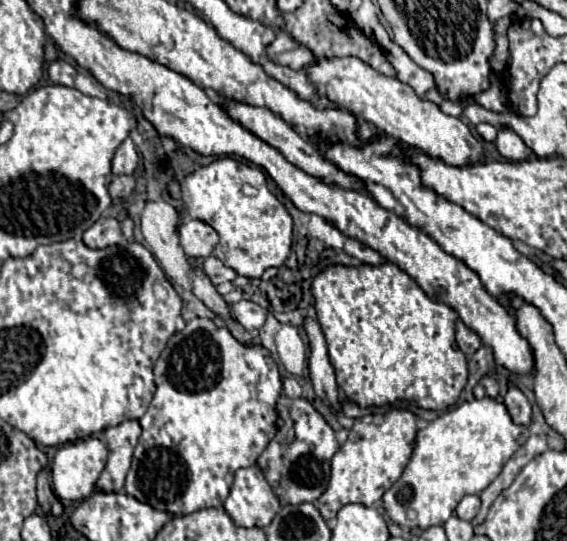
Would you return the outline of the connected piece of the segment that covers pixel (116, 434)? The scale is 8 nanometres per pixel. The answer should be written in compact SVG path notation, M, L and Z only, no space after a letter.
M126 420L120 426L106 428L104 440L108 444L110 456L106 462L104 472L100 474L96 488L102 492L118 492L124 488L124 478L132 462L132 452L140 438L140 424L138 420Z

